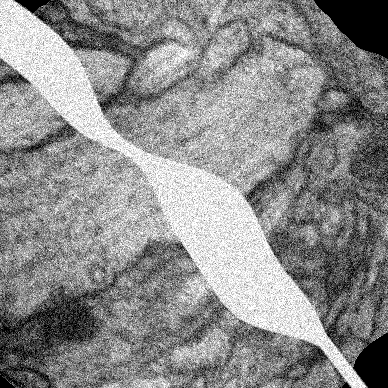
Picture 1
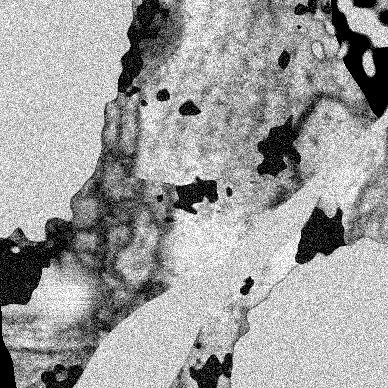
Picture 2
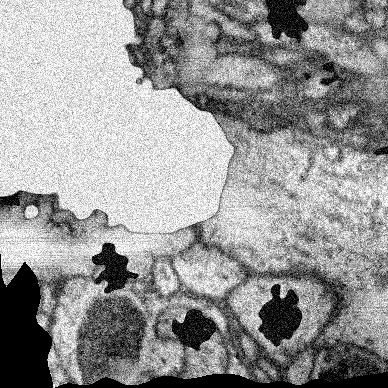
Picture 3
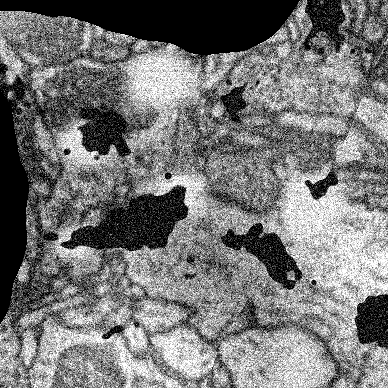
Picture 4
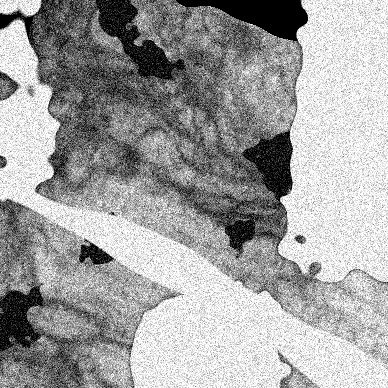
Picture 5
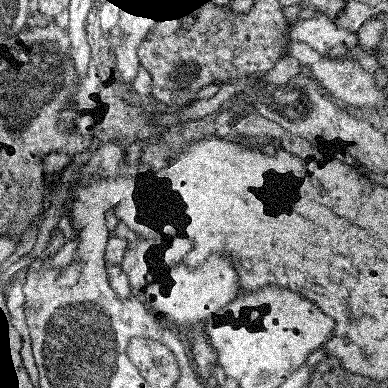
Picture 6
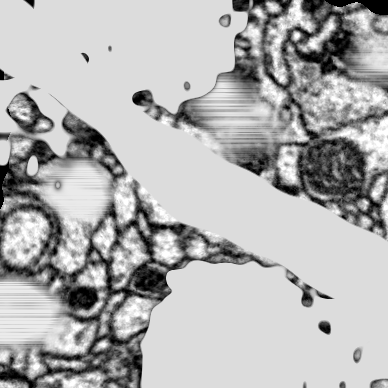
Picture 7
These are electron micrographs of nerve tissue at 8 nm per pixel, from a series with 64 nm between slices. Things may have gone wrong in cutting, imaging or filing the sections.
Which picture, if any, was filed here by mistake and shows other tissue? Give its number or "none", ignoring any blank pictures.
7

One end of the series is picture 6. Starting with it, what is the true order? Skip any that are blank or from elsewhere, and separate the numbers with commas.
6, 4, 3, 1, 5, 2

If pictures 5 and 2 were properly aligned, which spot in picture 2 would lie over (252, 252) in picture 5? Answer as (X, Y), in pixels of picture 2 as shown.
(155, 124)

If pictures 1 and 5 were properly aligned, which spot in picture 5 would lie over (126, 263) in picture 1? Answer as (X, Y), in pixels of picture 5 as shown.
(268, 237)

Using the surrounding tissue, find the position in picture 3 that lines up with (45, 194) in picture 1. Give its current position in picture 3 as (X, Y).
(331, 241)

